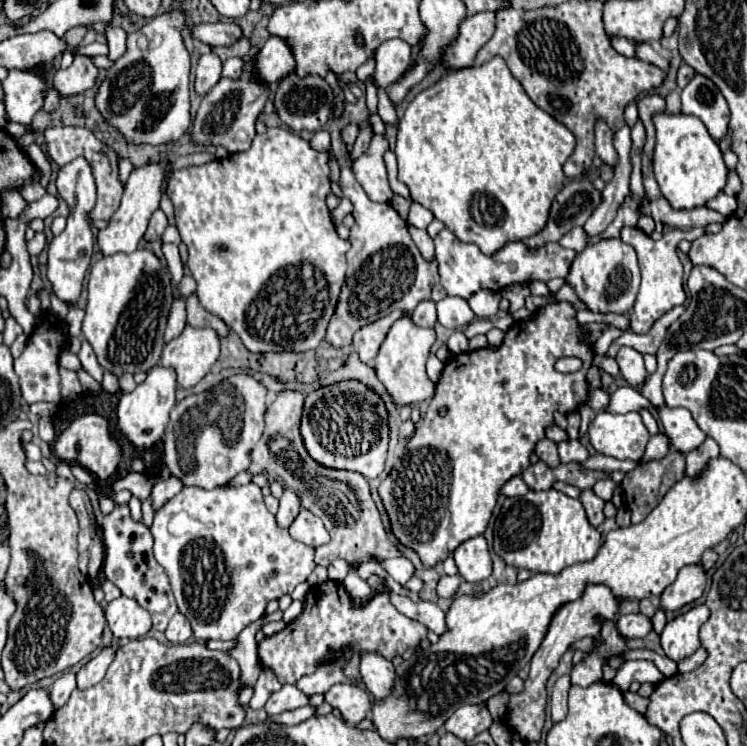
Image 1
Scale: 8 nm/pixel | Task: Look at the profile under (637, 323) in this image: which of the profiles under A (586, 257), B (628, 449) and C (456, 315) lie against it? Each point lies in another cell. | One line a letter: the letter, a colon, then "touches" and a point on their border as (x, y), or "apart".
A: touches (638, 267)
B: apart
C: apart

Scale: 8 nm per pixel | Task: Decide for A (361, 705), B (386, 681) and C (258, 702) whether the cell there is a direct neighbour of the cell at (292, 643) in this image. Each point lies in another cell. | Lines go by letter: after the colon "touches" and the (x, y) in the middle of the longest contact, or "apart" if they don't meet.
A: touches (354, 682)
B: touches (371, 652)
C: touches (274, 674)

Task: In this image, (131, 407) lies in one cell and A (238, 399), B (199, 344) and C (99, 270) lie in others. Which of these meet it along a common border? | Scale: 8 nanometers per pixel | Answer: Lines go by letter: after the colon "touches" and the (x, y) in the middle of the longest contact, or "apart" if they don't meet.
A: touches (167, 423)
B: touches (174, 373)
C: touches (152, 367)

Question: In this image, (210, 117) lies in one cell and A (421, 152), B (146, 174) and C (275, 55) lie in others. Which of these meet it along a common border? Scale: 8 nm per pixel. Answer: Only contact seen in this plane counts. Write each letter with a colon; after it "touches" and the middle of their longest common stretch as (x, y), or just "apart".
A: apart
B: apart
C: touches (259, 82)

